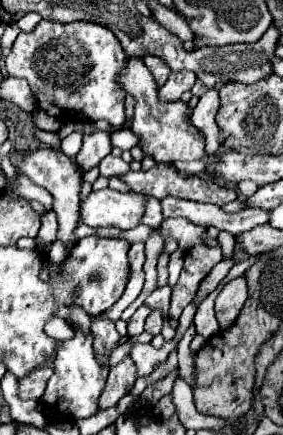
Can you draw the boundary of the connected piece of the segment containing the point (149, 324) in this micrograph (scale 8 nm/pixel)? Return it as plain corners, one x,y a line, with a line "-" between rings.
154,310
145,321
144,331
156,336
161,333
162,325
163,318
161,312
159,310

